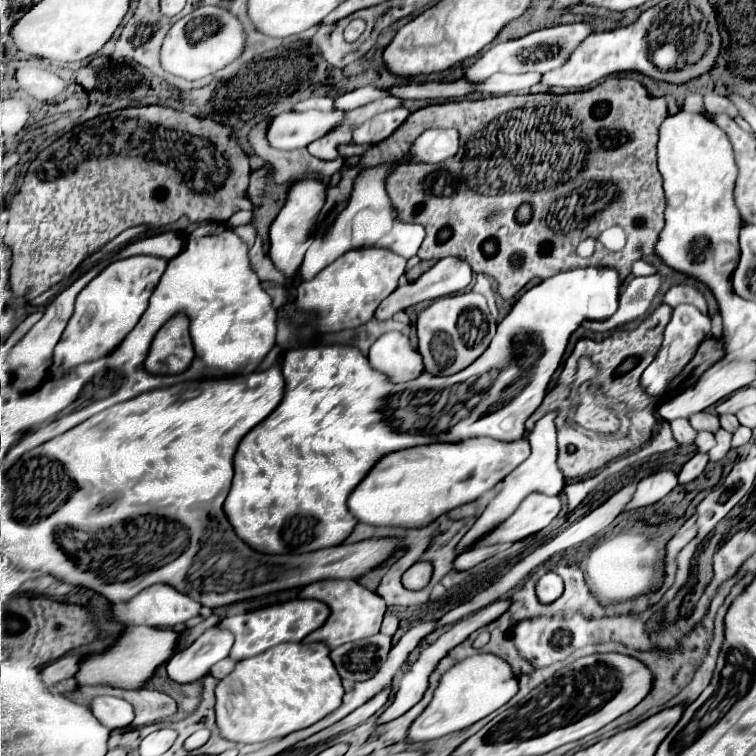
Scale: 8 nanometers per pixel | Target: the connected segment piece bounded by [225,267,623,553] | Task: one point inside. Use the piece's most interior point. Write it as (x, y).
(293, 473)

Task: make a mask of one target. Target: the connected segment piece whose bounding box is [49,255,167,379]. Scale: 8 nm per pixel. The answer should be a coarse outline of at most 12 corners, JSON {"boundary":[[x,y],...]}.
{"boundary":[[167,261],[109,263],[77,295],[49,371],[109,355],[147,309]]}

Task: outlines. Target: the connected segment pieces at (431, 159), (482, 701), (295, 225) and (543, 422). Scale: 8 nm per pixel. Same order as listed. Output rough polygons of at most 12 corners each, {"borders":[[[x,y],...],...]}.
{"borders":[[[429,129],[411,147],[413,159],[439,163],[455,155],[455,129]],[[473,655],[443,673],[409,743],[467,729],[517,693],[503,659]],[[301,179],[271,225],[269,255],[293,277],[311,245],[325,183]],[[559,411],[529,433],[531,455],[462,537],[455,555],[473,549],[531,493],[559,495]]]}

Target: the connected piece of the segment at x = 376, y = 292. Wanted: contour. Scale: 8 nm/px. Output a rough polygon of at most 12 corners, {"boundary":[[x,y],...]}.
{"boundary":[[355,249],[299,283],[319,331],[367,323],[407,259]]}

